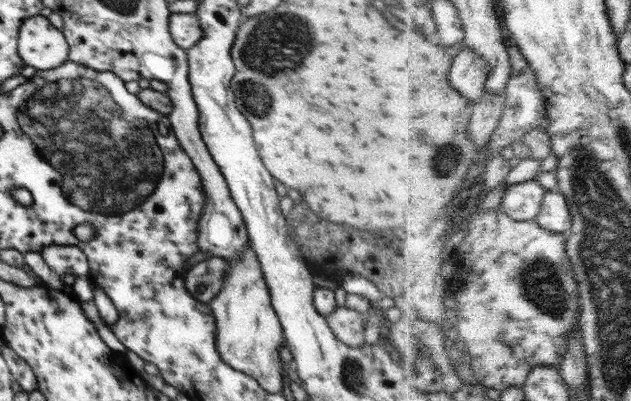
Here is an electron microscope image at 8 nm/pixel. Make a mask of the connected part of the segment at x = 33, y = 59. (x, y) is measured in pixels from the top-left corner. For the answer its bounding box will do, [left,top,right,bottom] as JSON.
[18,17,69,70]

